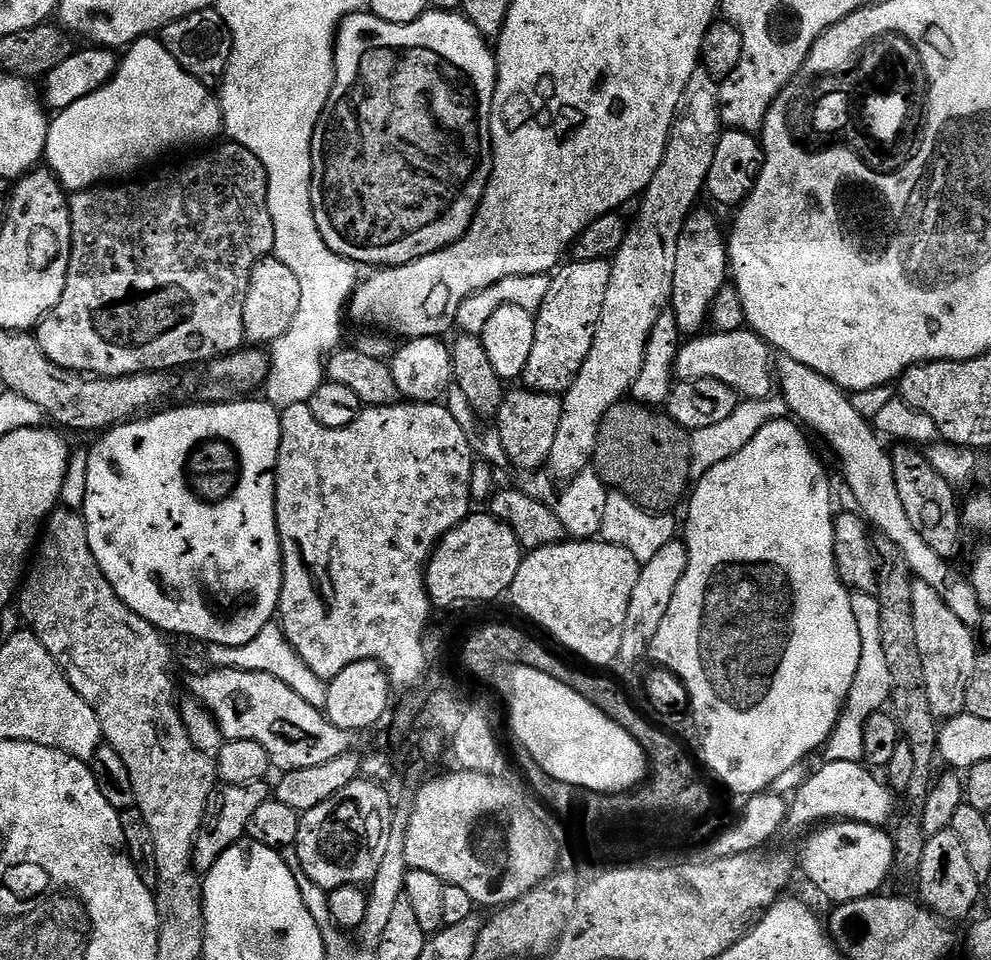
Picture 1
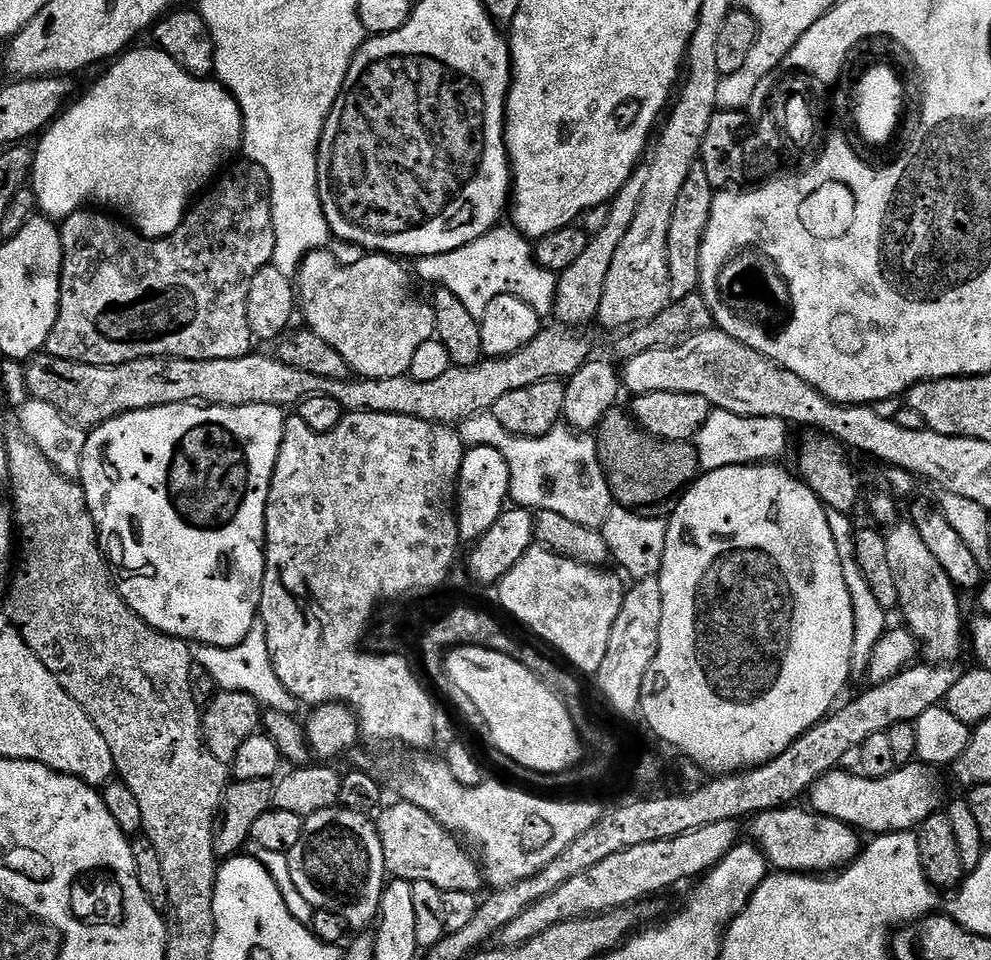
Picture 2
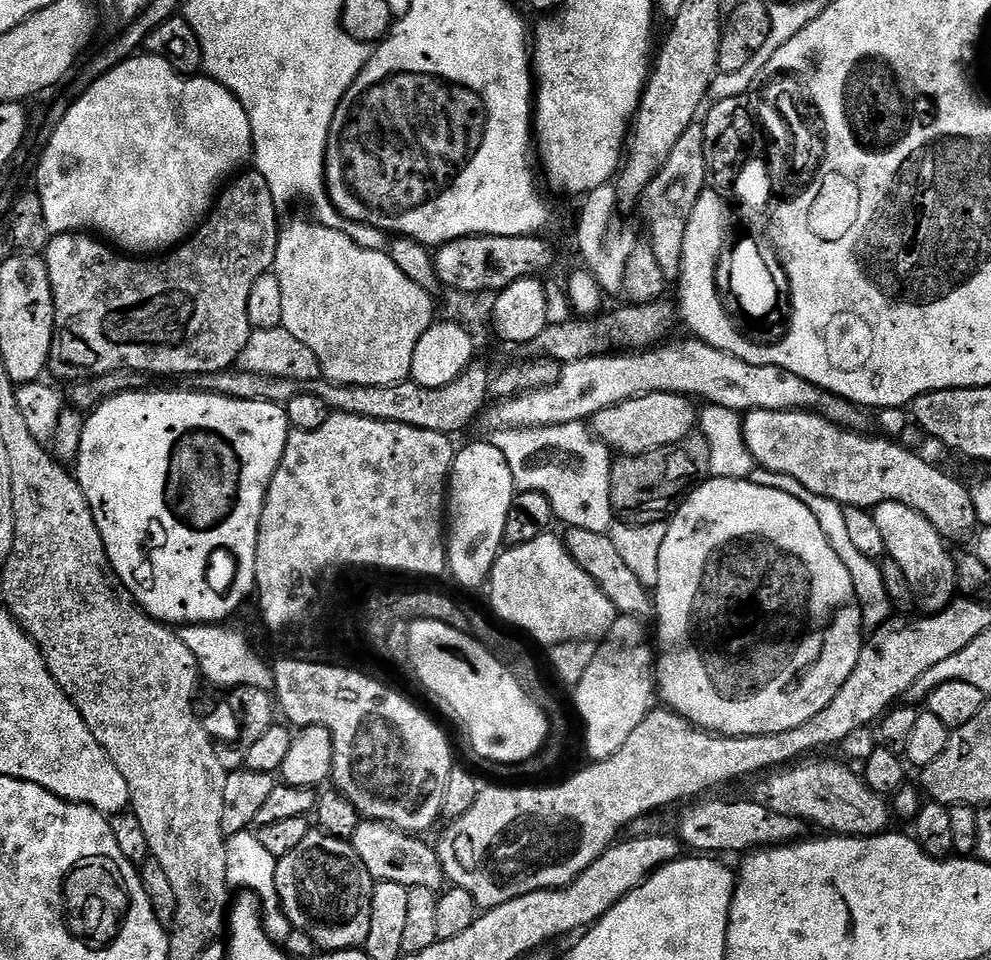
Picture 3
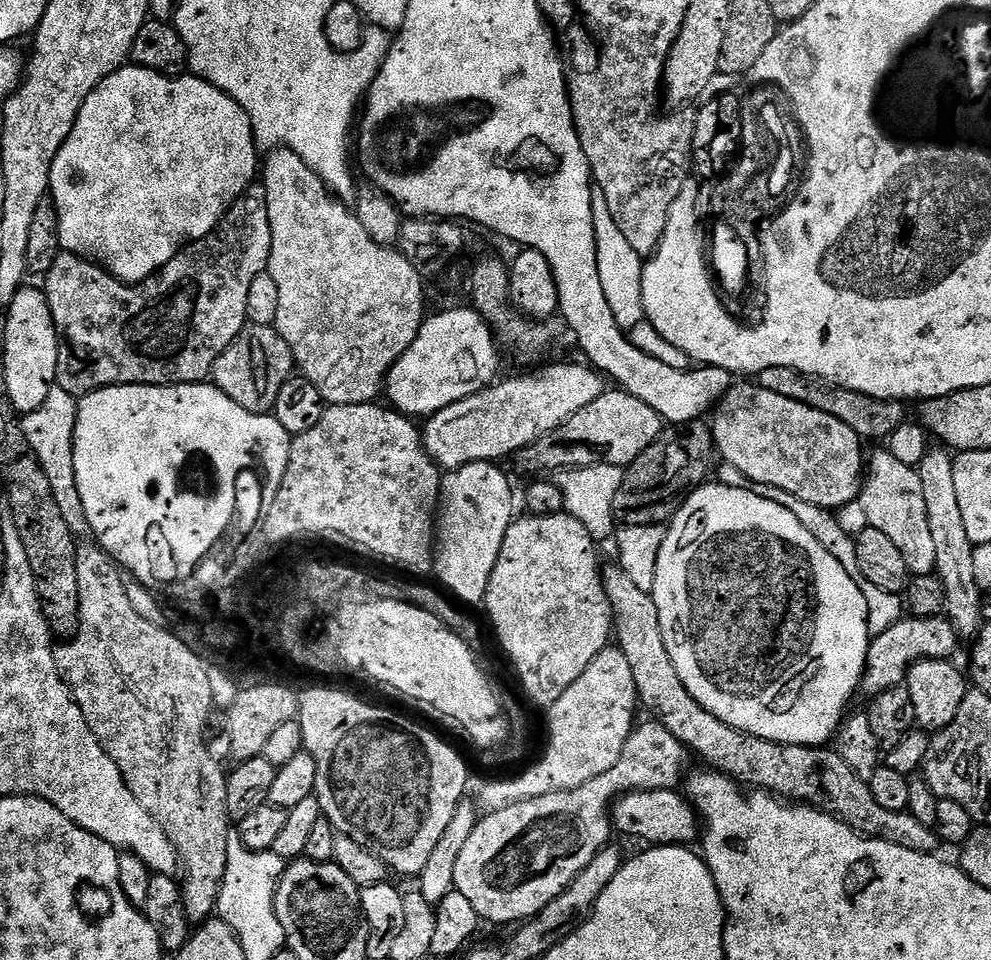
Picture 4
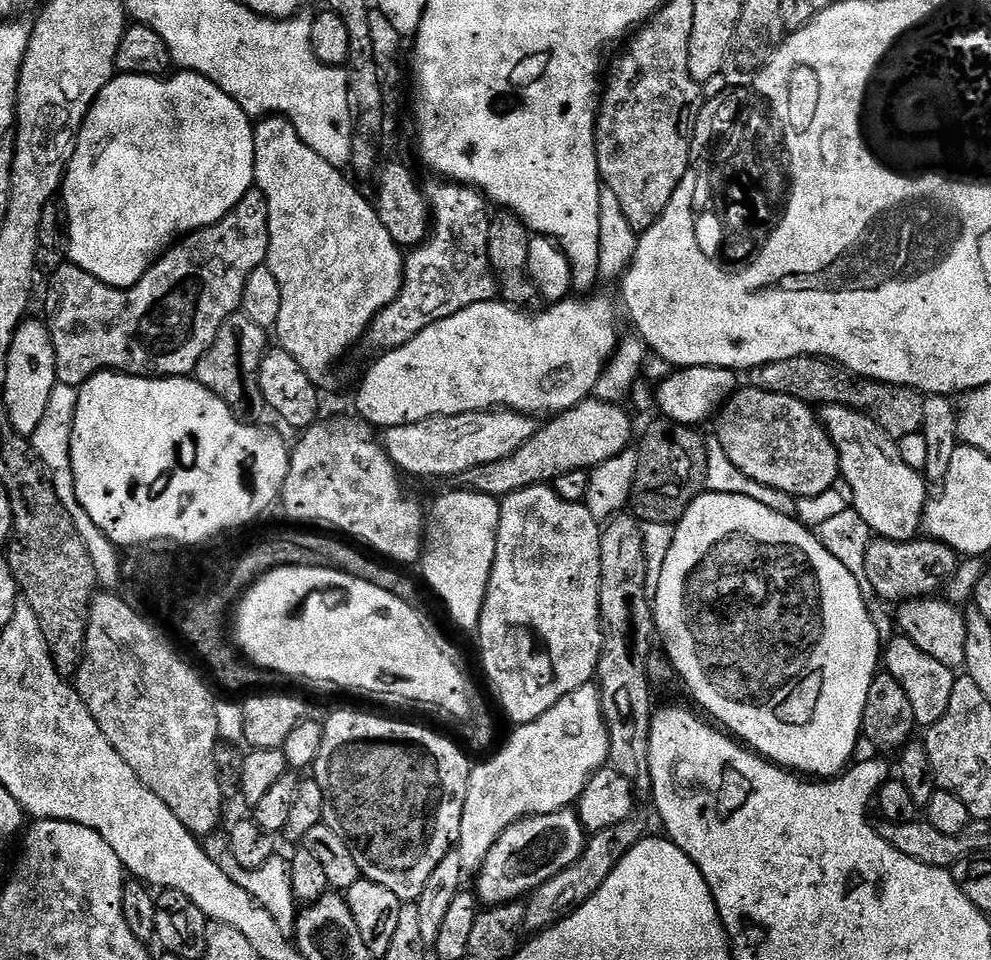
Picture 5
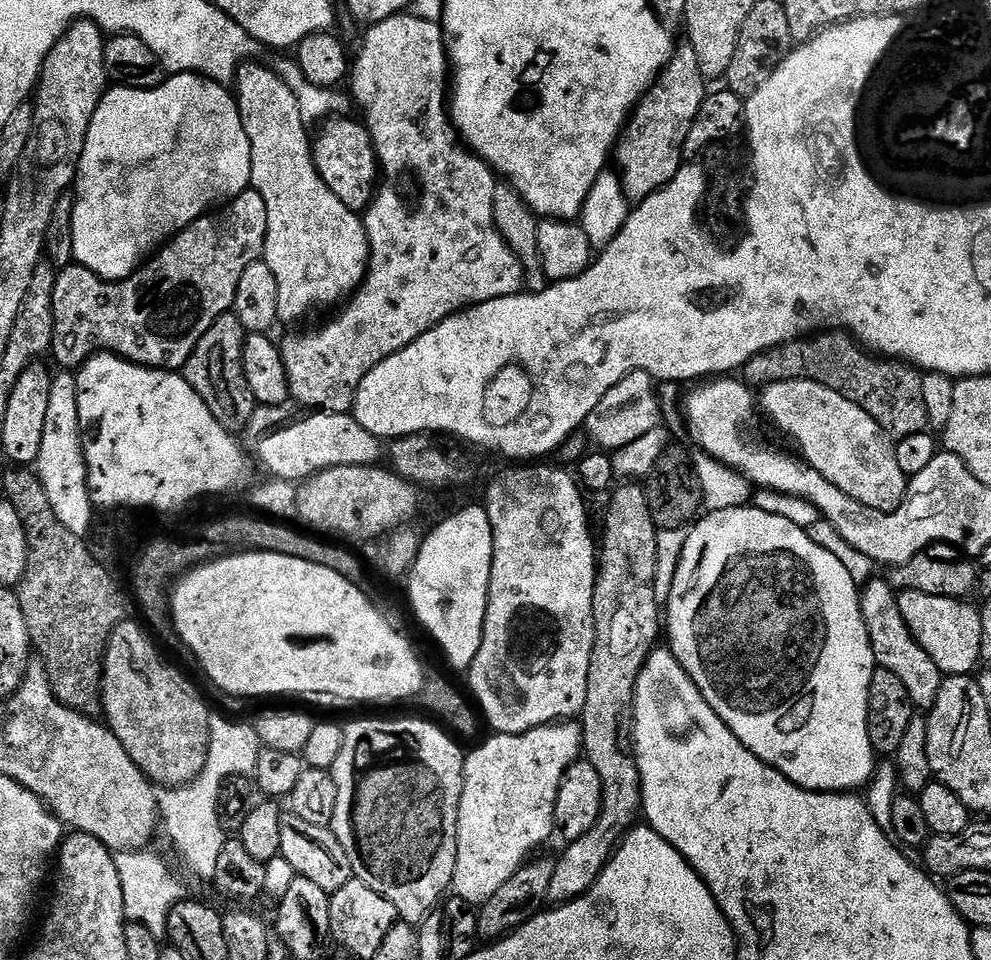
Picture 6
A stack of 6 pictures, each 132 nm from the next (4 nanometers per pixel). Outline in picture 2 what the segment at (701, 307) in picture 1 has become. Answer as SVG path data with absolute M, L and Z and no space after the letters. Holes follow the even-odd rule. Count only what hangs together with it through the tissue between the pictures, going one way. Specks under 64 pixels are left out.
M696 167L686 178L686 186L682 186L682 194L678 194L678 202L674 206L674 218L670 222L668 235L668 269L670 270L670 294L673 301L686 298L695 293L700 286L700 251L702 238L710 222L710 210L714 189L710 178L706 178L703 167Z

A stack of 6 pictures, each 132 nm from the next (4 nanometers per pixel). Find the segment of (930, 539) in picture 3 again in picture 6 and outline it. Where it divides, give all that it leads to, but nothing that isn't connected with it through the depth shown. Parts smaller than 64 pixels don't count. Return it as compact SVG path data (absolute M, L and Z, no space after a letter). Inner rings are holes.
M809 380L772 384L769 388L763 389L762 396L765 414L772 416L782 435L789 436L800 447L799 455L803 463L818 470L818 474L822 474L826 482L838 486L842 494L850 494L850 498L862 502L862 506L870 506L879 512L893 512L904 501L909 477L904 476L898 467L893 441L878 426L878 422L874 422L874 418L870 418L870 414L862 410L862 406L854 406L850 398L842 398L842 394Z

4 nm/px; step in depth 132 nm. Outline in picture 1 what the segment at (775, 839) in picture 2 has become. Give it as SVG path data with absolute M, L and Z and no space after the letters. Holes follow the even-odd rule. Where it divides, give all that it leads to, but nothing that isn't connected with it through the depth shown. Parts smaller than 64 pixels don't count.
M857 820L825 823L807 833L800 848L799 871L801 868L809 882L833 905L877 895L897 863L893 837L884 831L883 827L860 824Z

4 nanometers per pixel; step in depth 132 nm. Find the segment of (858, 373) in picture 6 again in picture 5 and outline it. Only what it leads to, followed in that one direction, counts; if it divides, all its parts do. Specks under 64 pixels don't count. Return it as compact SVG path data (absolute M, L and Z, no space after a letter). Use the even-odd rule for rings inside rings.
M799 356L786 358L782 362L770 362L751 369L747 376L747 383L763 392L786 394L809 406L837 404L866 414L875 424L882 426L882 430L886 430L891 440L897 442L906 438L906 434L914 434L924 427L924 396L921 393L905 384L883 384L877 380L865 380L863 376L853 376L840 365L833 364L831 360L821 360L819 356Z

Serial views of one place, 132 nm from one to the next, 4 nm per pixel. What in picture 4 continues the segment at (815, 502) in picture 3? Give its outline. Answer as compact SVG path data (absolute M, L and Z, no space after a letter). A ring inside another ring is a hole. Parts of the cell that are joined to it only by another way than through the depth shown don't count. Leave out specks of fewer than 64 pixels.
M721 463L719 468L719 483L734 486L738 490L750 490L750 494L758 494L758 498L766 498L770 502L777 503L778 506L786 506L786 510L790 510L790 514L794 514L794 518L798 518L798 522L802 522L802 526L806 526L806 530L810 530L810 534L814 534L814 538L818 538L818 542L822 542L822 546L826 546L826 550L830 550L830 554L834 554L834 558L838 558L838 562L842 562L846 574L850 574L850 578L854 578L858 590L862 590L862 598L866 598L869 637L886 634L886 630L890 630L890 626L898 626L898 622L905 619L905 597L901 593L891 593L890 590L882 590L881 587L874 586L874 583L862 574L861 567L858 566L854 536L842 528L837 513L833 509L814 506L814 502L805 502L803 498L798 498L794 494L786 494L786 490L778 490L778 486L754 482L750 478L746 478L746 474L742 474L742 470L738 470L733 464Z

